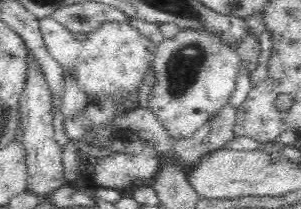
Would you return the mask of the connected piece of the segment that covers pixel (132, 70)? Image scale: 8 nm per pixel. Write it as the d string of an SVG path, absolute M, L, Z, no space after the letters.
M51 16L39 19L39 24L49 54L61 65L64 76L67 76L67 70L73 69L77 86L85 92L88 101L93 98L122 98L128 102L124 104L126 108L137 109L137 103L127 98L145 82L158 43L152 42L125 22L104 22L97 30L86 33L83 40L75 39L67 27Z

